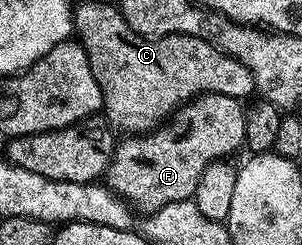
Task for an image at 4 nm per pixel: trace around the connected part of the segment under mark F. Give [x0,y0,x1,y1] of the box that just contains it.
[104,91,246,213]

